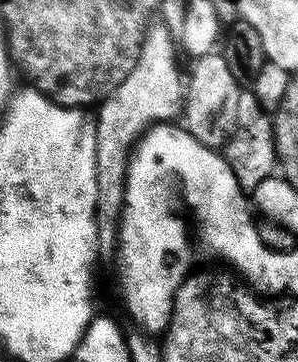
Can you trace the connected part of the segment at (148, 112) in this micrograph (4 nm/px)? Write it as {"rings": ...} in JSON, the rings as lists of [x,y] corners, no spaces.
{"rings":[[[152,20],[144,30],[142,45],[139,47],[138,60],[133,69],[129,73],[129,77],[125,77],[125,81],[121,81],[121,85],[117,85],[117,89],[112,95],[107,96],[102,103],[98,104],[97,114],[95,115],[95,132],[97,133],[97,205],[95,206],[95,224],[97,225],[97,237],[99,238],[99,259],[114,260],[117,255],[119,246],[119,223],[123,219],[123,206],[125,205],[125,197],[127,196],[127,160],[131,157],[131,152],[136,143],[143,138],[143,134],[154,127],[157,123],[171,123],[172,120],[180,114],[181,108],[185,102],[185,85],[182,81],[182,74],[179,75],[177,63],[175,61],[175,49],[171,41],[171,29],[162,23],[162,20]]]}

